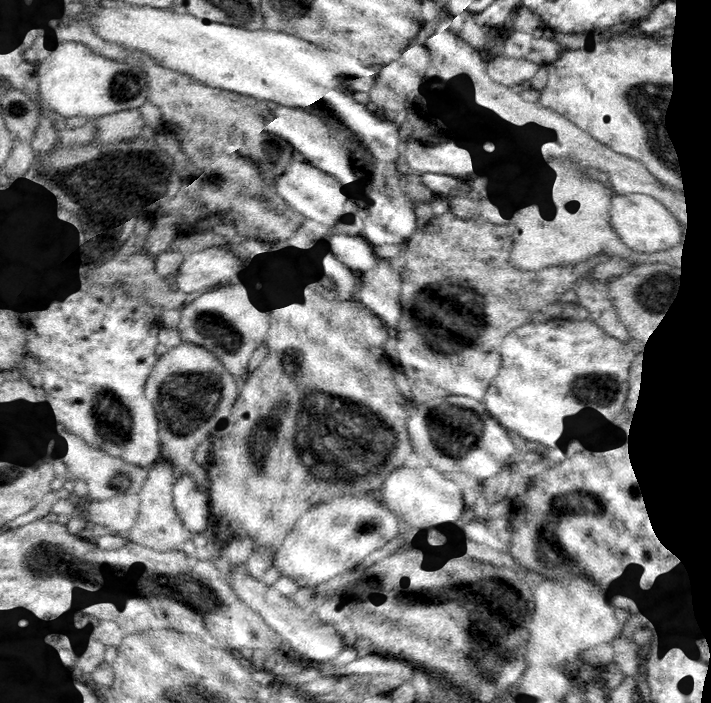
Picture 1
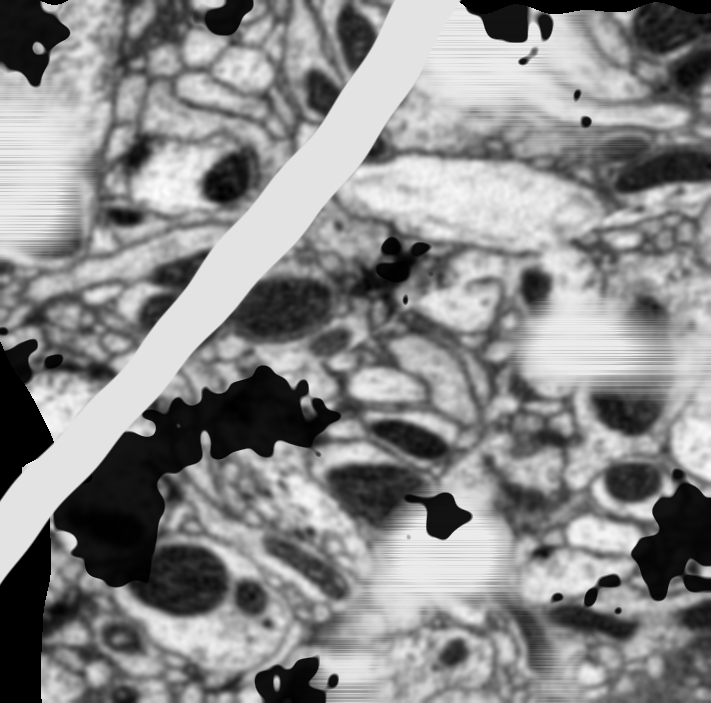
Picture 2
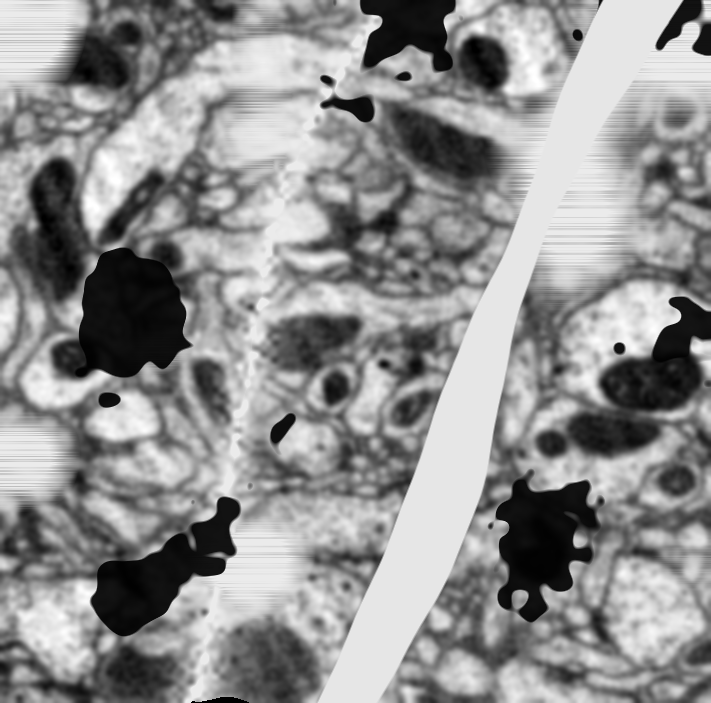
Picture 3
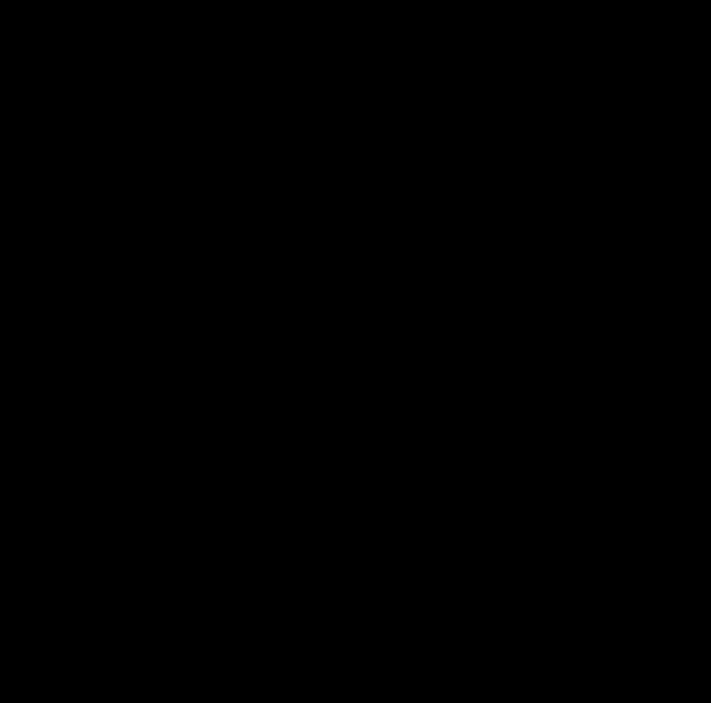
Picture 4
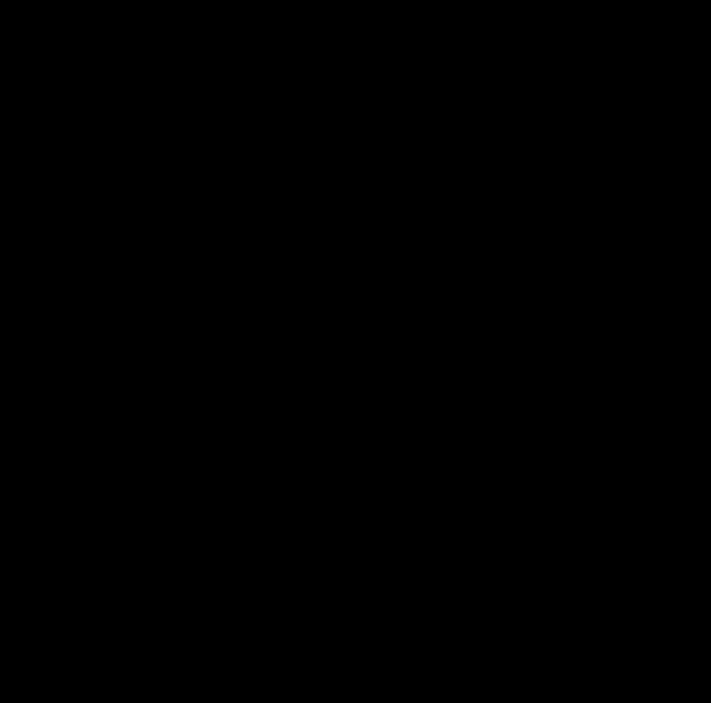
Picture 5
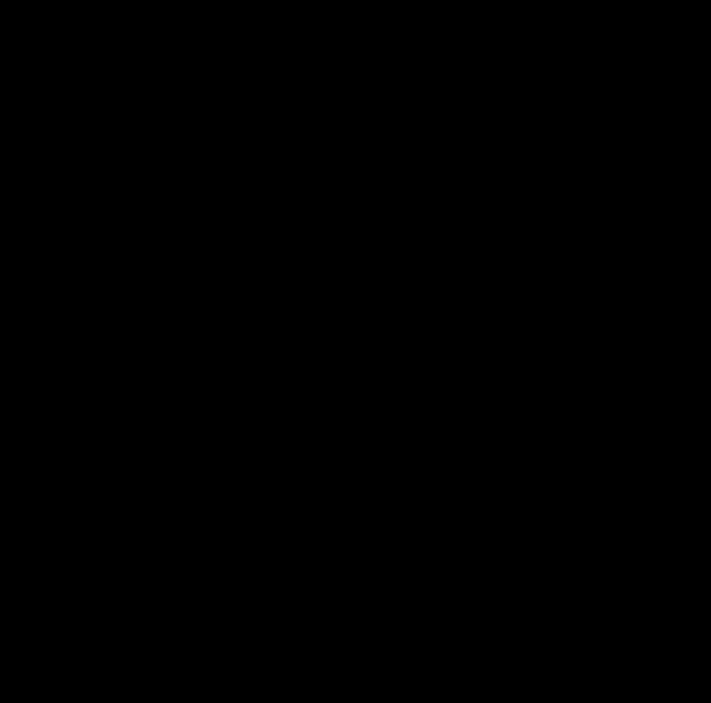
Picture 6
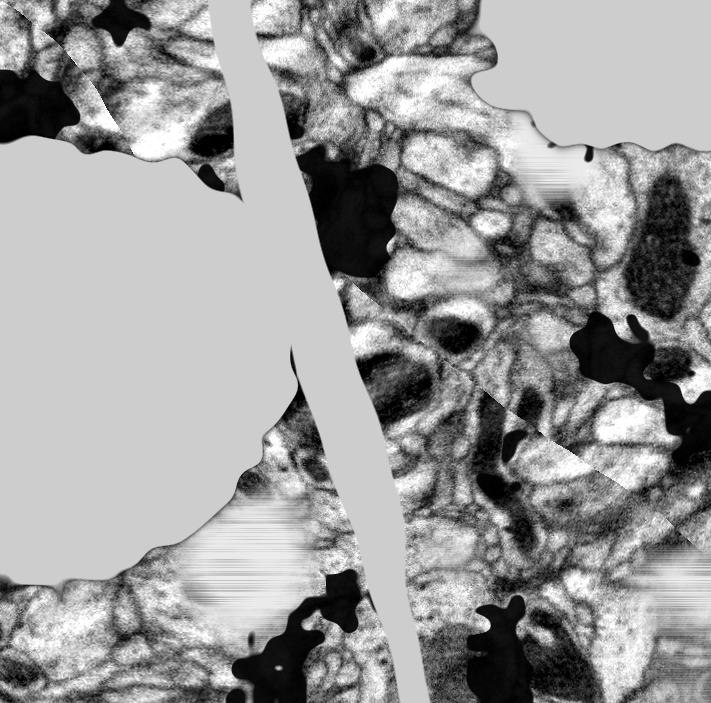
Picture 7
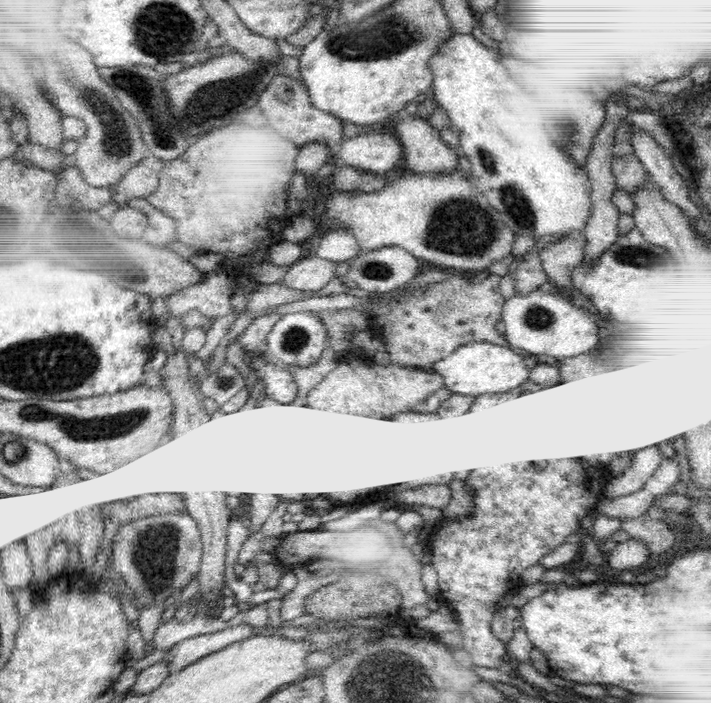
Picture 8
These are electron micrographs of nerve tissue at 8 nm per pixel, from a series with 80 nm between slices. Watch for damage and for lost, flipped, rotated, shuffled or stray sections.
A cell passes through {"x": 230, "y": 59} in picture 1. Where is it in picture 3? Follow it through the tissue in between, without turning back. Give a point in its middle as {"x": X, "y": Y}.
{"x": 135, "y": 163}

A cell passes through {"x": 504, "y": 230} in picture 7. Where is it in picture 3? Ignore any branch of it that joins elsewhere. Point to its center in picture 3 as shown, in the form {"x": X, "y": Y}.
{"x": 221, "y": 199}

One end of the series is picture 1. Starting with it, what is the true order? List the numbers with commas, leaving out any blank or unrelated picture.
1, 2, 7, 3, 8

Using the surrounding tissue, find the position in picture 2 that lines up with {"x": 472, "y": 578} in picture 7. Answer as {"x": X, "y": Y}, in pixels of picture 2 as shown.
{"x": 487, "y": 688}

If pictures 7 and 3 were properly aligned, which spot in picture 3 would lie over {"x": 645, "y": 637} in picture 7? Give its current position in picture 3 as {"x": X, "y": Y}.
{"x": 35, "y": 635}

